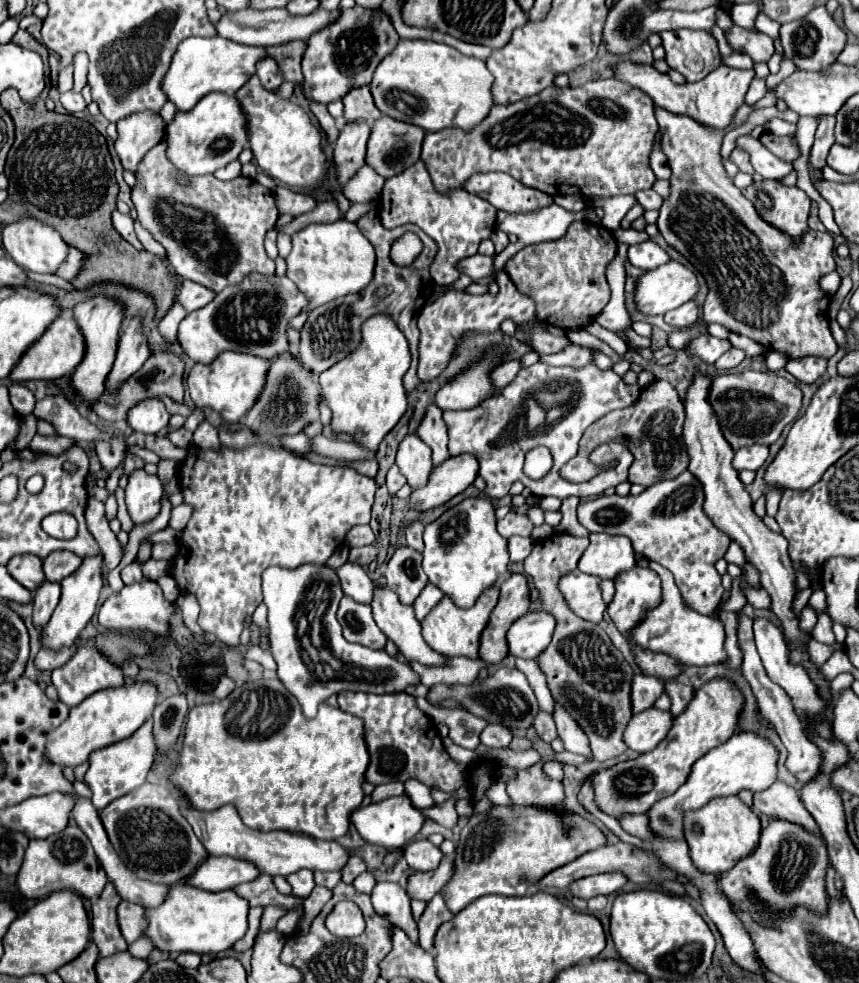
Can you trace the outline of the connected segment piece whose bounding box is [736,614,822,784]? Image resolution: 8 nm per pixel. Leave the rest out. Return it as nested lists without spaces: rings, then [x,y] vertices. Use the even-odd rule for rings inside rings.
[[[738,614],[738,628],[736,628],[736,630],[738,630],[738,648],[742,650],[742,672],[744,672],[746,680],[750,682],[750,686],[752,686],[756,698],[758,698],[760,714],[762,714],[768,722],[774,724],[774,728],[776,728],[780,740],[782,740],[782,744],[784,744],[786,750],[788,750],[788,758],[786,758],[786,768],[788,768],[788,772],[790,772],[798,782],[806,784],[808,780],[812,780],[812,778],[820,772],[820,764],[822,764],[820,750],[804,736],[802,722],[798,720],[796,712],[794,712],[794,706],[792,706],[790,696],[788,696],[780,686],[776,686],[776,684],[768,678],[768,674],[766,674],[766,670],[764,670],[764,666],[762,666],[762,662],[760,662],[760,656],[758,656],[758,652],[756,652],[756,646],[754,646],[752,618],[746,616],[746,614]]]

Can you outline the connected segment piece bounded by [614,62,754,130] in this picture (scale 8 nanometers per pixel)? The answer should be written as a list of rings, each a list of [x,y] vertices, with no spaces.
[[[620,62],[616,68],[616,78],[640,88],[642,92],[646,92],[660,108],[668,110],[674,116],[688,116],[692,120],[696,120],[698,124],[706,126],[706,128],[714,128],[714,130],[724,130],[730,126],[736,110],[744,104],[744,96],[746,90],[754,78],[754,70],[734,70],[734,68],[726,68],[720,66],[714,72],[710,72],[704,80],[696,82],[696,84],[674,84],[666,74],[660,74],[656,68],[652,66],[640,66],[640,64],[632,64],[632,62]]]

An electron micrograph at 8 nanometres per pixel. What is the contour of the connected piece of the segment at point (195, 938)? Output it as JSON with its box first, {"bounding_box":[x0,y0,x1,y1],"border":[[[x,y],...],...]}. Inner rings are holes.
{"bounding_box":[144,884,248,954],"border":[[[174,884],[168,888],[162,904],[154,908],[144,908],[148,926],[144,938],[148,938],[156,950],[166,954],[198,952],[198,954],[218,954],[234,946],[248,928],[248,902],[236,896],[232,890],[208,892],[190,884]]]}

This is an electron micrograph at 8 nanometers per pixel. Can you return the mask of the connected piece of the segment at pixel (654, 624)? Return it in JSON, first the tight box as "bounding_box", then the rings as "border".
{"bounding_box":[632,562,726,666],"border":[[[649,562],[649,568],[654,570],[661,579],[662,604],[654,608],[646,618],[632,630],[632,642],[640,644],[642,648],[652,648],[660,652],[668,652],[670,656],[676,656],[686,666],[710,666],[724,662],[726,650],[724,650],[724,624],[714,616],[704,616],[692,610],[684,604],[684,598],[680,596],[672,573],[658,566],[656,562]]]}

